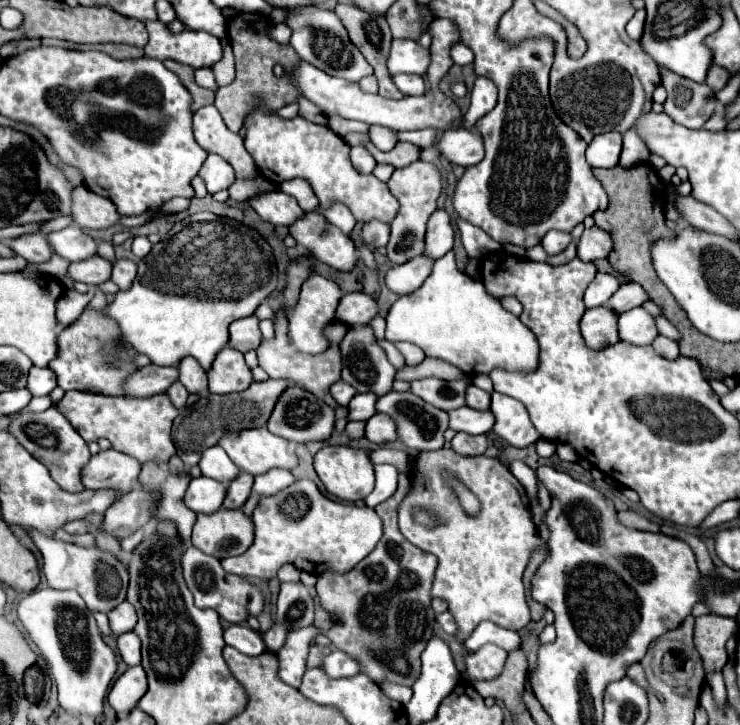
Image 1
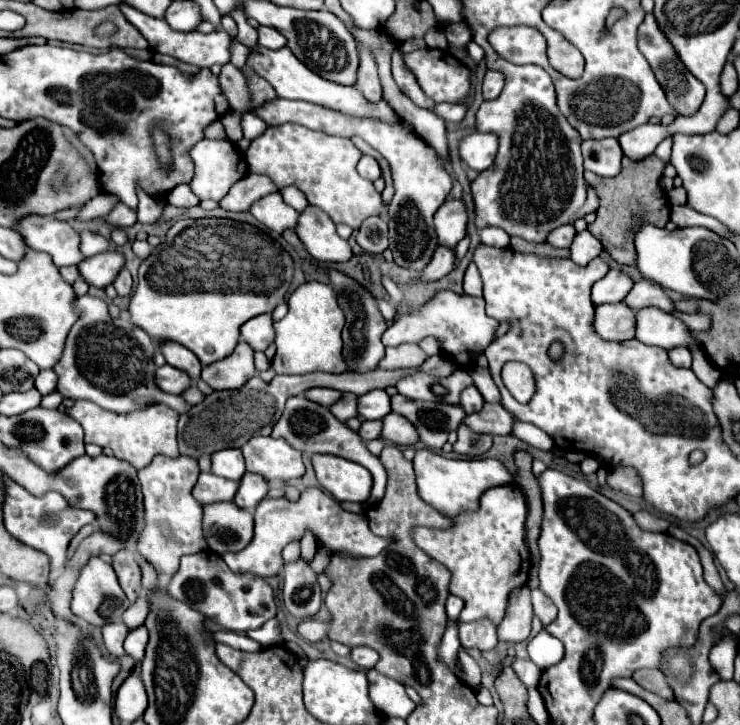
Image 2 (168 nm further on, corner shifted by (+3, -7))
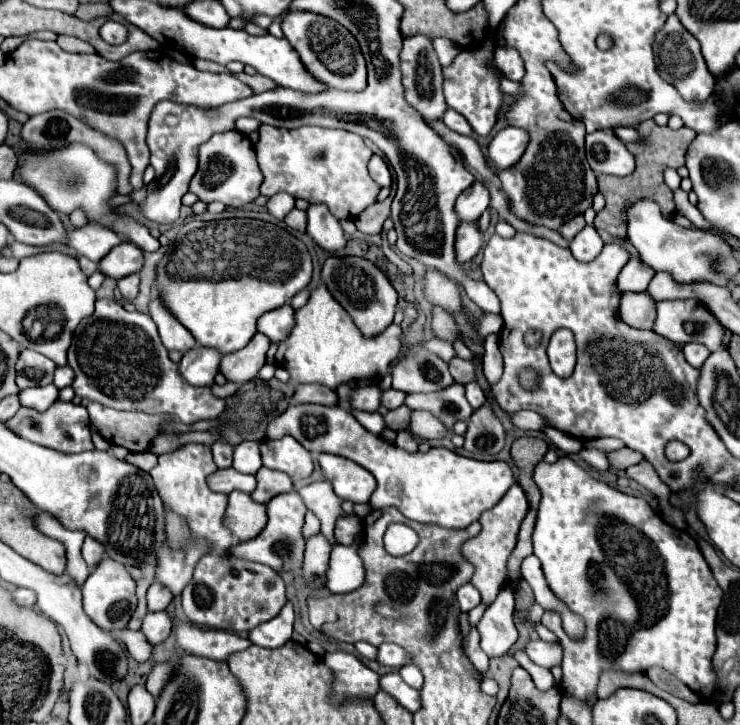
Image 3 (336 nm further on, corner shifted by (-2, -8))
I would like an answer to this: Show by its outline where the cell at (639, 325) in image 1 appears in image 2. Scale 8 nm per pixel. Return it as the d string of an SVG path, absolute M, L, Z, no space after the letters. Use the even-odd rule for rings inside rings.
M645 307L637 311L635 339L645 345L673 349L679 345L695 345L693 337L679 319L655 307Z

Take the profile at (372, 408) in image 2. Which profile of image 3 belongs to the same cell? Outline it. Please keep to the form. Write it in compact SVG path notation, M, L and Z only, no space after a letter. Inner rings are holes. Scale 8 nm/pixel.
M390 388L390 390L386 390L382 394L382 406L388 408L388 410L394 410L394 408L398 408L398 406L404 404L404 398L406 398L406 392Z

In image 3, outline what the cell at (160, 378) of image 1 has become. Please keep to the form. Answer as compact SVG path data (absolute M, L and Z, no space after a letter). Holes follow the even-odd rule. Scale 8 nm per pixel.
M194 346L190 352L184 354L180 362L180 372L192 386L214 384L214 376L218 374L220 360L222 354L214 352L214 348Z

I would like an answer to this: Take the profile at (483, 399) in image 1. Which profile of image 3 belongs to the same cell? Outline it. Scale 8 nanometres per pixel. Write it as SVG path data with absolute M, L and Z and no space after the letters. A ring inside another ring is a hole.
M478 382L466 384L466 400L470 402L470 406L472 406L474 410L480 408L480 406L486 402L486 394L484 394L484 390L480 388Z

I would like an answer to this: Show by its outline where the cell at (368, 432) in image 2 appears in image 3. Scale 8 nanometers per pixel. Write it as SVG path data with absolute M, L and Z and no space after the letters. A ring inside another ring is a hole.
M400 406L400 408L396 408L396 410L390 410L384 418L386 418L386 426L390 428L390 430L404 430L404 428L408 428L408 424L410 424L410 408L406 408L406 406Z

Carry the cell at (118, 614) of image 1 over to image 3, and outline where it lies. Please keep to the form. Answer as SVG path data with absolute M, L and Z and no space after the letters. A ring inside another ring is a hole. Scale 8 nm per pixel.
M154 582L150 588L148 588L148 610L150 612L158 612L158 610L166 610L168 604L172 602L172 592L164 586L164 584L158 584Z

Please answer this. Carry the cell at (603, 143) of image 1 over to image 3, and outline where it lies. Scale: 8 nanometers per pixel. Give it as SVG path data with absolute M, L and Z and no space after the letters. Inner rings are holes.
M610 130L586 134L586 158L596 174L628 176L634 172L634 158L624 142Z

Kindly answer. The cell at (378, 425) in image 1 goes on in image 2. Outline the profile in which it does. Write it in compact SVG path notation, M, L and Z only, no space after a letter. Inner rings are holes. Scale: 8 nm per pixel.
M389 413L383 419L383 431L381 439L393 443L393 445L413 445L417 441L415 427L401 415Z

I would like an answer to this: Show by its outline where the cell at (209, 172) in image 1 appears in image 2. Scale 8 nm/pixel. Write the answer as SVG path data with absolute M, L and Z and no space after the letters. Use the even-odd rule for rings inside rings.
M201 139L191 149L191 159L195 163L195 177L189 187L199 199L221 201L229 187L247 173L237 147L229 141Z

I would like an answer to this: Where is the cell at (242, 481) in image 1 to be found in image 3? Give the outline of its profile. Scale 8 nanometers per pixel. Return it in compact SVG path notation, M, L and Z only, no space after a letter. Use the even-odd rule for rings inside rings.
M264 466L256 472L256 480L258 480L258 486L250 496L262 504L266 504L270 498L274 498L278 494L294 490L290 476L286 476L284 472L278 472L278 470L264 468Z

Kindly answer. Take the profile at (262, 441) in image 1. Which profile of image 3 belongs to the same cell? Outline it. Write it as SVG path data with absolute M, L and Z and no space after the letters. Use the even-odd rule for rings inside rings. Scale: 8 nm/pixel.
M284 436L280 440L262 440L260 450L266 468L286 472L294 480L308 478L314 470L312 454L292 436Z

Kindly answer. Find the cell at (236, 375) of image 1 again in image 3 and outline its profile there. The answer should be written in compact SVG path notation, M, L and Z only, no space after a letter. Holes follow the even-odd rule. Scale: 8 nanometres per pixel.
M258 332L242 350L230 352L222 358L220 372L230 382L238 382L238 384L244 384L244 382L256 378L256 374L260 372L260 368L266 362L266 352L268 352L270 344L272 342L264 334Z

